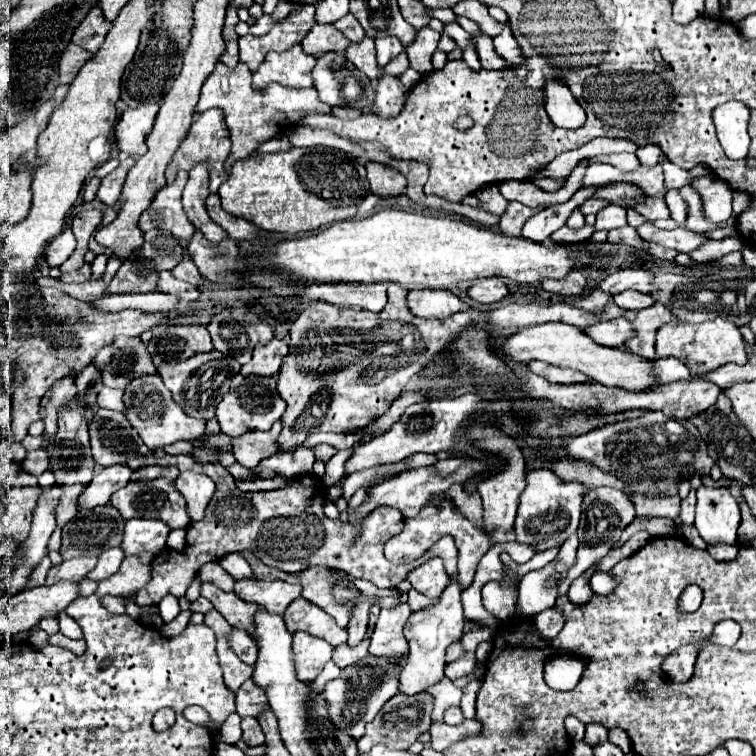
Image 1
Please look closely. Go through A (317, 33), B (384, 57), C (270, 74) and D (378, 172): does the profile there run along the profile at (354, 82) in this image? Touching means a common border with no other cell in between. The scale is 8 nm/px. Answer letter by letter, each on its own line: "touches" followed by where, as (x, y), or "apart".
A: touches (329, 51)
B: apart
C: touches (311, 72)
D: apart

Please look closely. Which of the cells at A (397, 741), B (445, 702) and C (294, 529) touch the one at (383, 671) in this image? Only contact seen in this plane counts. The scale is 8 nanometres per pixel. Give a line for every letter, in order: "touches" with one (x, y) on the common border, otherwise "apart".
A: touches (375, 715)
B: apart
C: apart

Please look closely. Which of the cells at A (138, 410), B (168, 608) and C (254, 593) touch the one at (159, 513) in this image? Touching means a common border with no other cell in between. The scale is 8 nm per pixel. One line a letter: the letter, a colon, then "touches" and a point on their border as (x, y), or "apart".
A: apart
B: apart
C: apart

